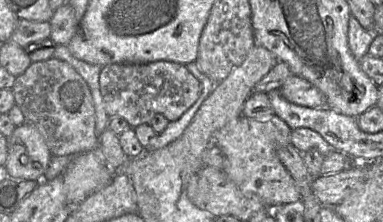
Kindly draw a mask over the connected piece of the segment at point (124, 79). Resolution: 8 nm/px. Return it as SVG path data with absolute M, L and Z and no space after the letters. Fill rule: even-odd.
M163 60L106 65L101 69L99 84L109 117L120 116L133 128L150 124L157 113L163 114L169 122L178 120L201 94L201 83L184 64Z

